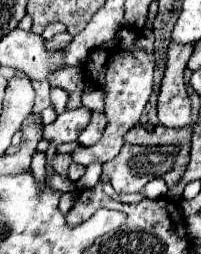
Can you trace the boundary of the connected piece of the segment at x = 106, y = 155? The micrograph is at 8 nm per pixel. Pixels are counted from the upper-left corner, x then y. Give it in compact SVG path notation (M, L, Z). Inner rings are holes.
M122 28L114 36L114 40L96 46L92 50L90 58L86 60L86 66L84 66L86 72L90 72L90 78L106 92L106 110L104 110L104 114L108 118L108 126L106 126L106 132L100 138L100 142L96 142L90 148L76 148L72 152L74 162L78 162L82 166L88 166L96 158L102 160L102 162L108 162L120 152L120 148L124 144L124 134L140 120L140 116L144 112L144 106L146 106L146 102L152 94L154 58L146 56L146 52L134 44L136 36L138 36L138 30Z

